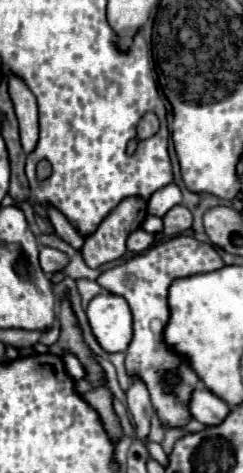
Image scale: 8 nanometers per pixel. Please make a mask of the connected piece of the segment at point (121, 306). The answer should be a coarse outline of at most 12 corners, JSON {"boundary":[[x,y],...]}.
{"boundary":[[100,292],[86,308],[106,352],[132,340],[132,312],[124,296]]}

